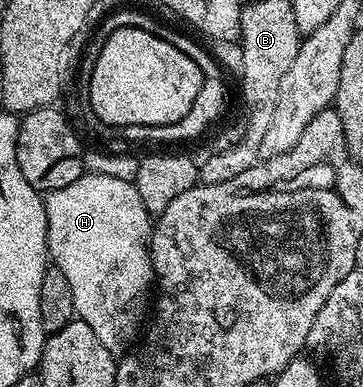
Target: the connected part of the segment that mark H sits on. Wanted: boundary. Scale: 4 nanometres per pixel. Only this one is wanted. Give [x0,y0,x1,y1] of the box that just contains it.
[42,172,154,356]

